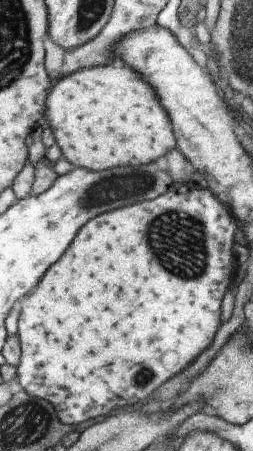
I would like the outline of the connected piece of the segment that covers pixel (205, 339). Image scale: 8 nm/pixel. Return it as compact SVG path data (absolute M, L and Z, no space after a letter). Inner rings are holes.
M176 183L157 198L119 206L117 209L96 215L79 231L79 239L71 245L71 251L47 271L39 285L21 301L21 314L18 320L18 337L21 345L20 362L18 363L17 382L20 388L25 388L32 396L49 400L56 407L58 416L63 423L77 425L87 419L101 417L117 407L125 407L155 391L169 377L187 367L207 345L213 341L213 335L219 327L219 307L221 299L228 286L232 283L237 260L233 255L233 231L235 221L231 219L229 210L206 187L195 183Z

